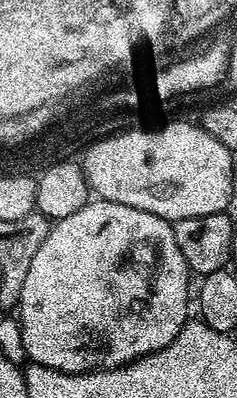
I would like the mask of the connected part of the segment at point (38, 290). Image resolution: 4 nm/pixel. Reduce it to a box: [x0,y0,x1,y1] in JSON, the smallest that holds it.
[18,200,190,373]

